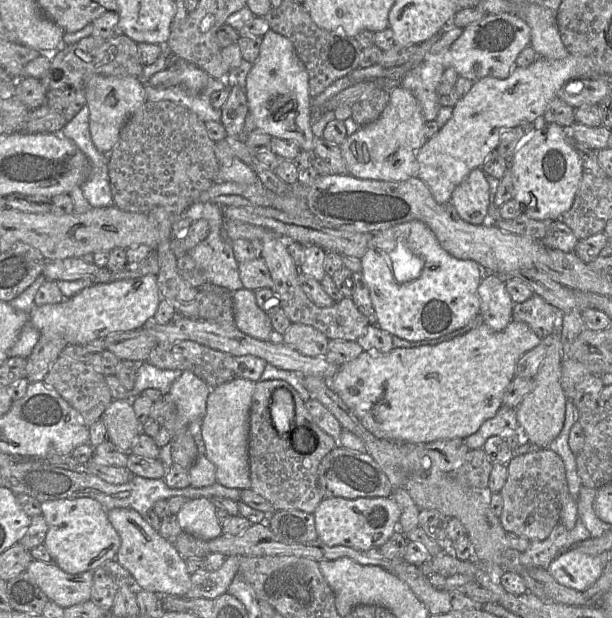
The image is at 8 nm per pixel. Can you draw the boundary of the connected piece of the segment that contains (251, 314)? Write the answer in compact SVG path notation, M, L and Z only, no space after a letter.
M239 289L232 293L234 322L244 334L262 341L282 341L276 336L269 315L256 302L254 291Z

